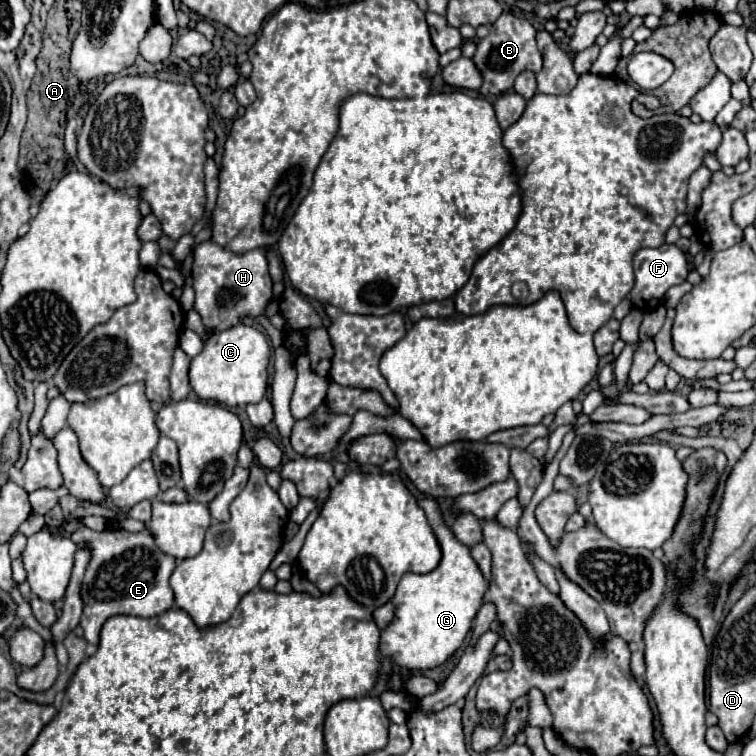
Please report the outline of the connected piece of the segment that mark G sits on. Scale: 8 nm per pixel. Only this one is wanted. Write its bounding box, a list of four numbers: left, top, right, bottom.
[379,498,487,670]

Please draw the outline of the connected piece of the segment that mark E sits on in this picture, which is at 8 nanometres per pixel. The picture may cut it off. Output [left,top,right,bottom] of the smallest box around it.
[71,524,175,644]

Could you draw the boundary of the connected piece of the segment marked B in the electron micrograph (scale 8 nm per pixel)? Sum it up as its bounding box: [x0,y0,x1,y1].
[471,12,543,96]

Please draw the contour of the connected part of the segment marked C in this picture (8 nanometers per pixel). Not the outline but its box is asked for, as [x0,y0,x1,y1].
[189,324,271,408]

